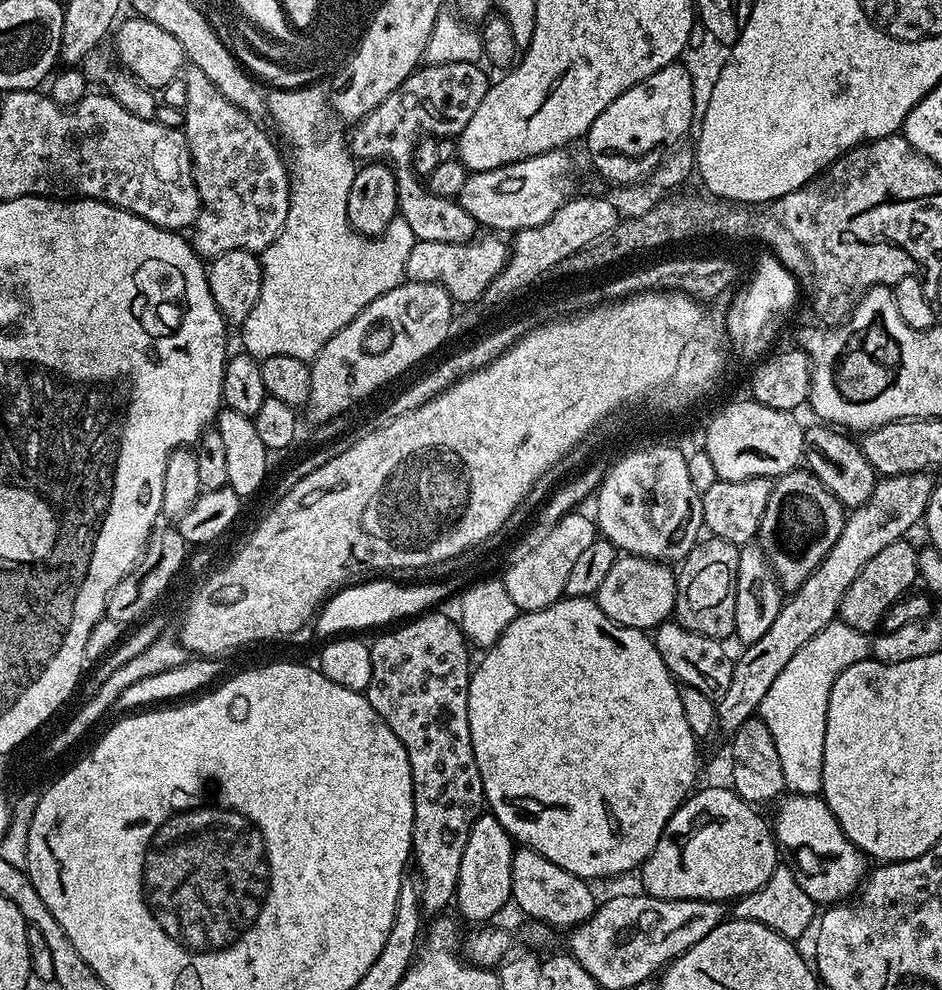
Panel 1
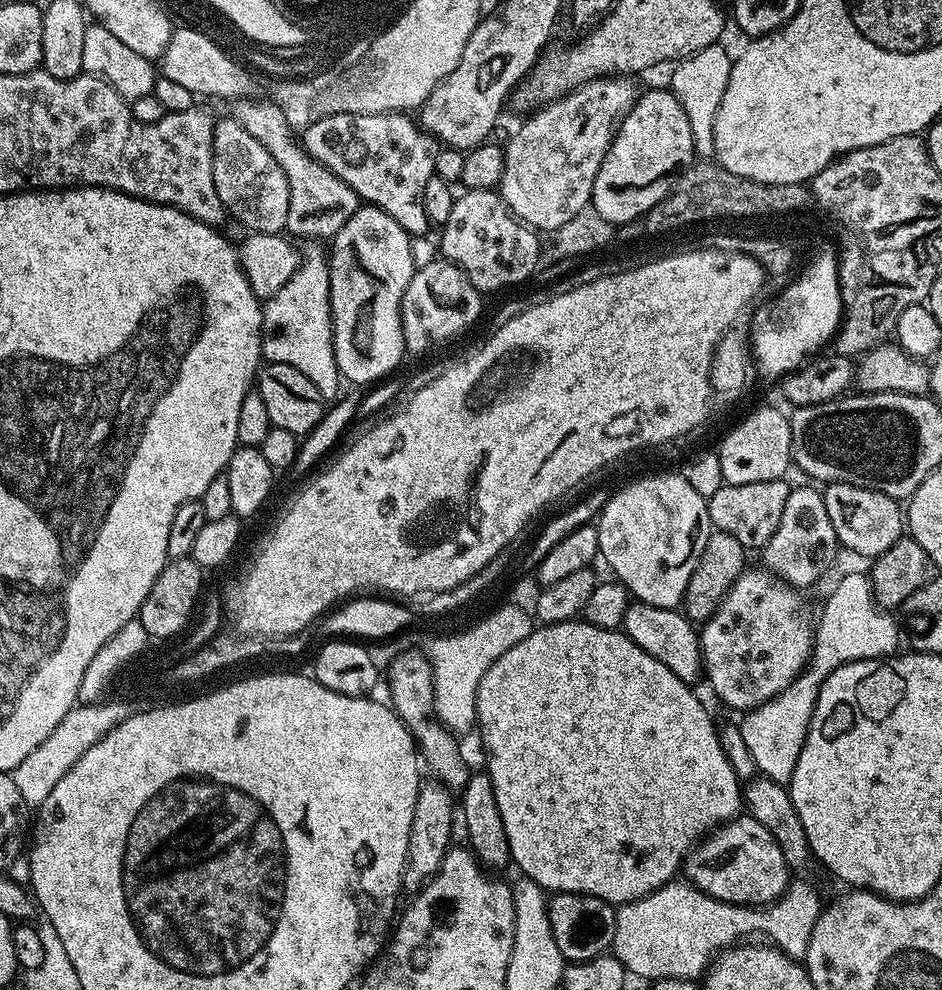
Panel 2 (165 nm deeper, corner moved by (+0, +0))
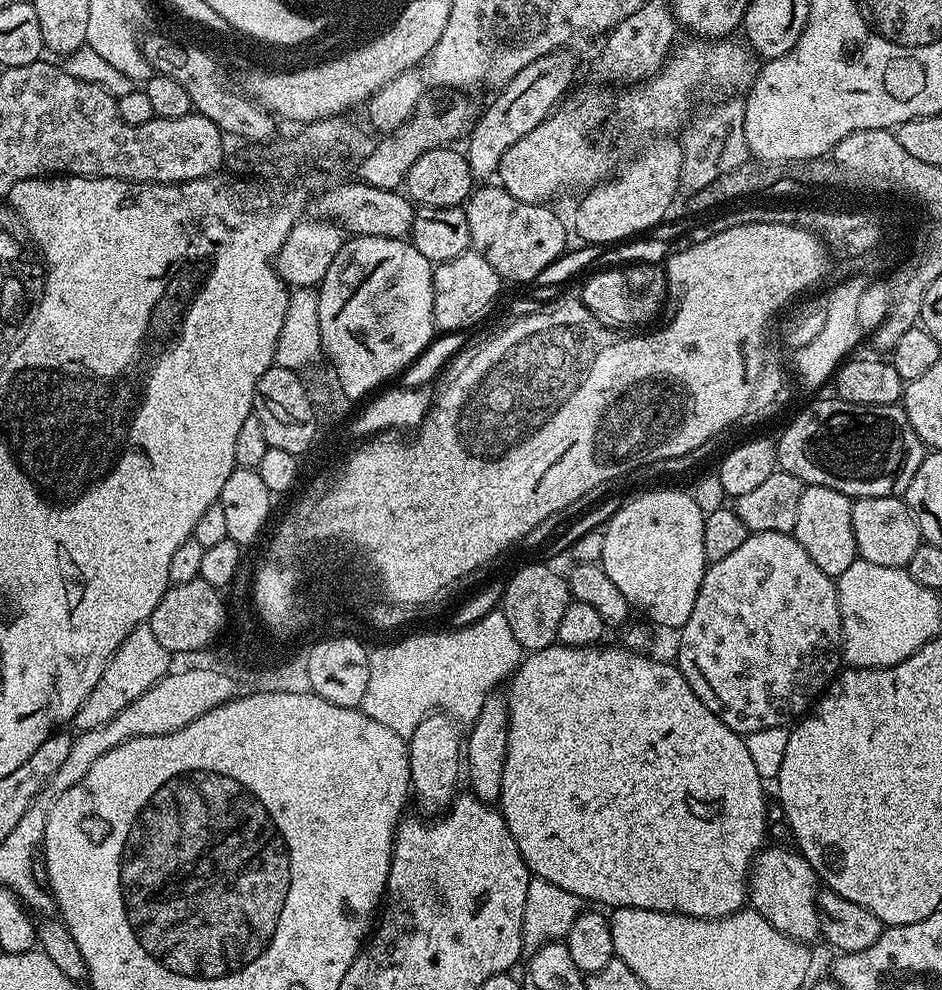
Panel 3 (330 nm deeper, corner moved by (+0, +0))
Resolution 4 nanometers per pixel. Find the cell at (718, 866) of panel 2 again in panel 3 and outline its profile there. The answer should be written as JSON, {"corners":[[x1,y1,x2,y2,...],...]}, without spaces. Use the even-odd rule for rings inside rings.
{"corners":[[765,846,756,853,752,871,748,873,748,900,751,907,762,914,762,918,766,918,770,926,774,926,774,930,782,930,782,934,795,940,819,941,822,936,822,917,816,904,817,891,816,872,799,851,788,846]]}

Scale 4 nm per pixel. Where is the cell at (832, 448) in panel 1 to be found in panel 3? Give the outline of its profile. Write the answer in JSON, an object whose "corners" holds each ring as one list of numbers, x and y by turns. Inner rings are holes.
{"corners":[[862,496,852,501,852,521,854,522,854,542,859,559,874,562,874,566,894,566,902,568,914,558,914,550,922,543,920,527,914,514,899,496]]}

